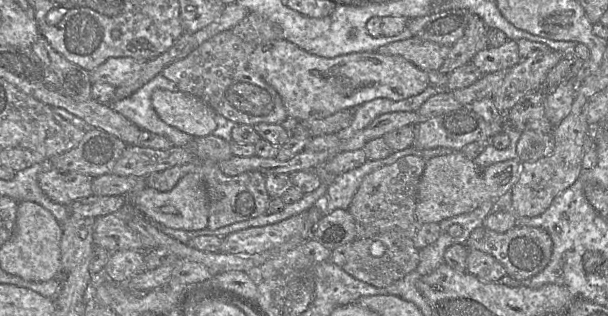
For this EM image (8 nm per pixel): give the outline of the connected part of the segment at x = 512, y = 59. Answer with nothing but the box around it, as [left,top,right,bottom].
[471,39,522,74]

